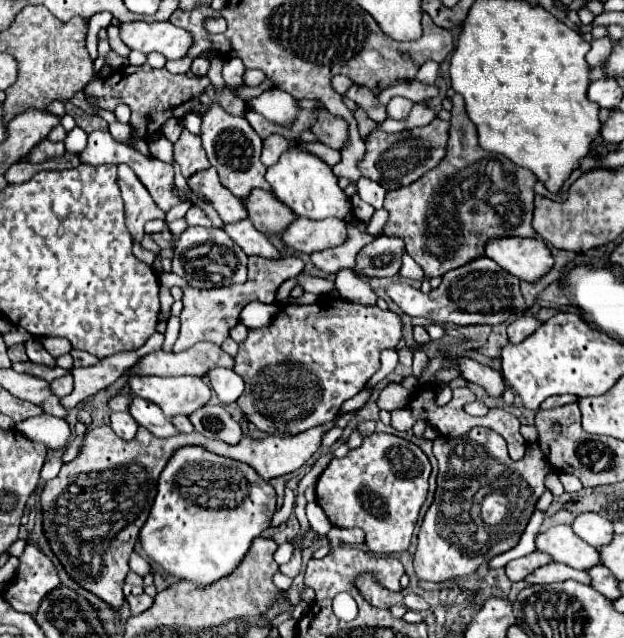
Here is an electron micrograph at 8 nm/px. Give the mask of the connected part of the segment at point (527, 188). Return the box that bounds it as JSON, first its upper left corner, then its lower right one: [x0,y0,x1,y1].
[383,94,537,278]

